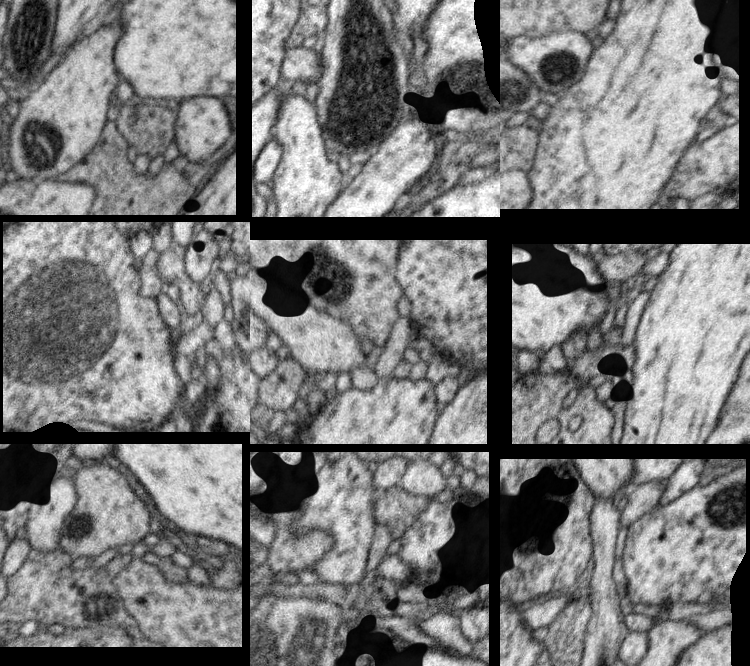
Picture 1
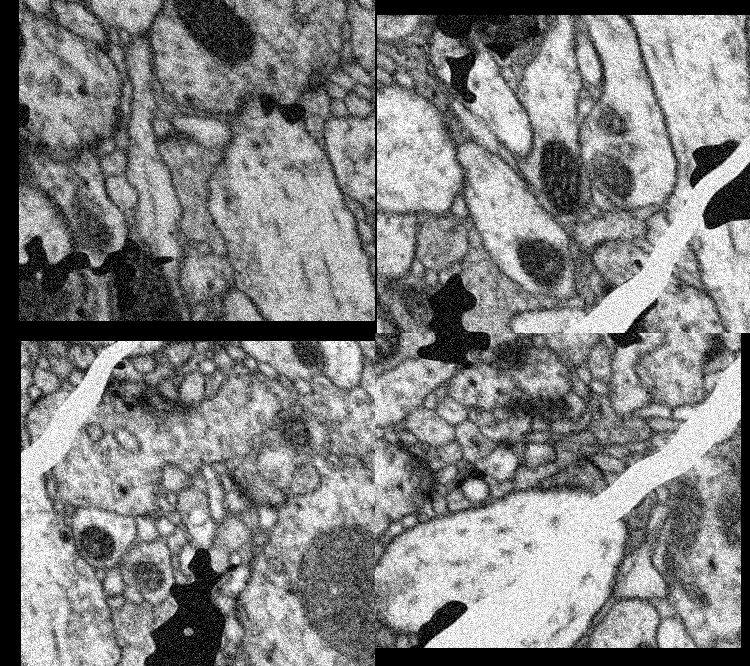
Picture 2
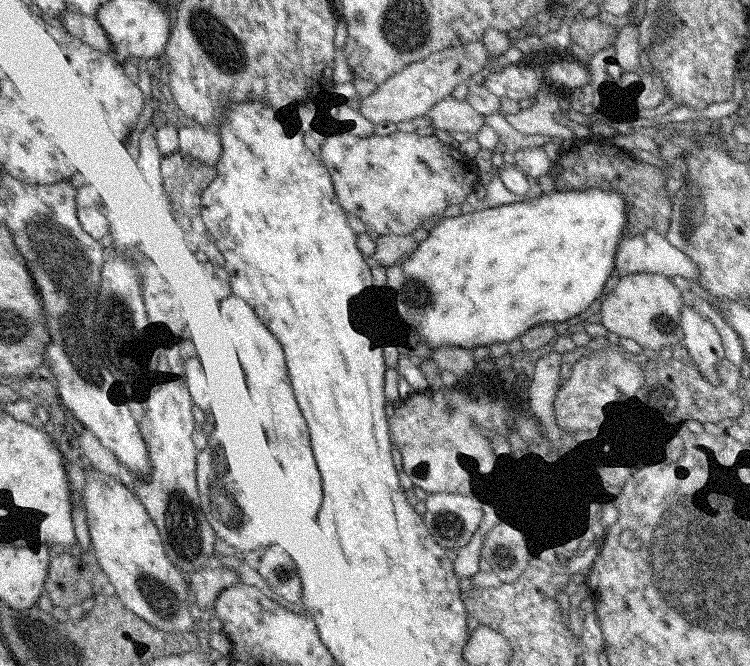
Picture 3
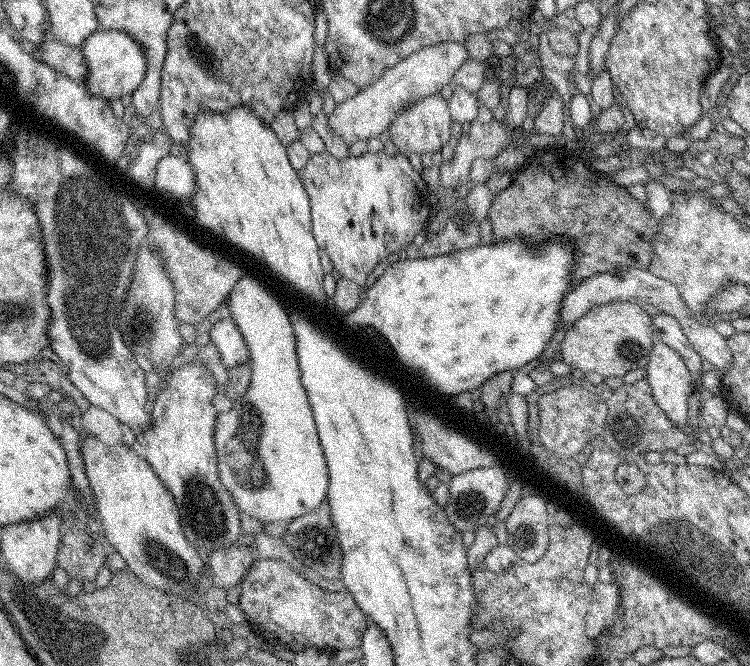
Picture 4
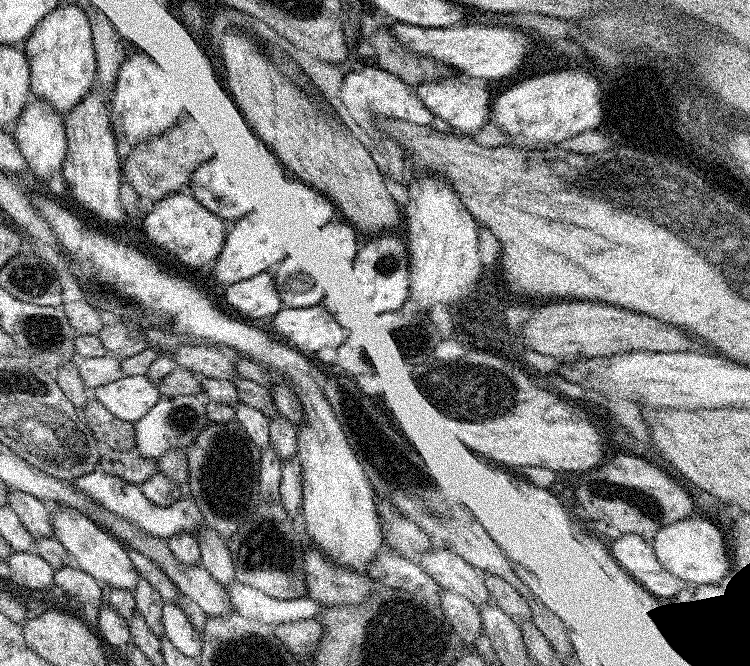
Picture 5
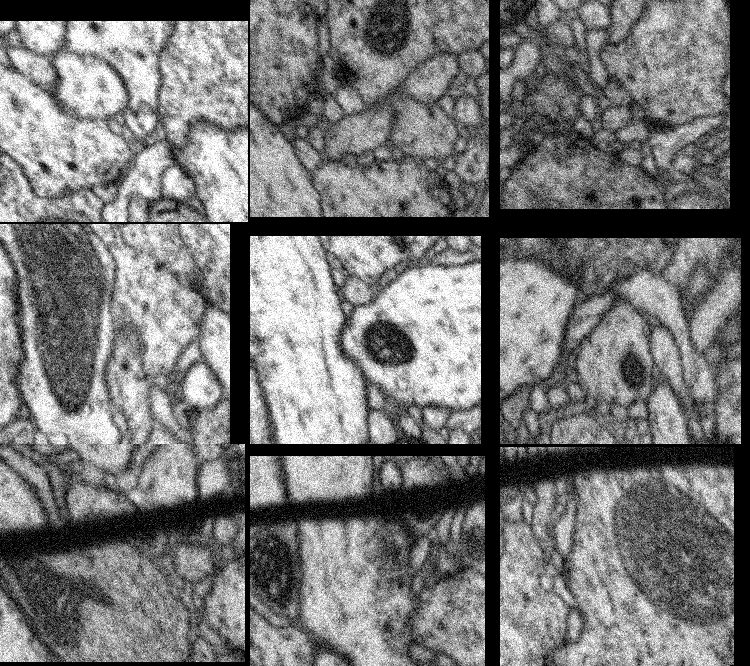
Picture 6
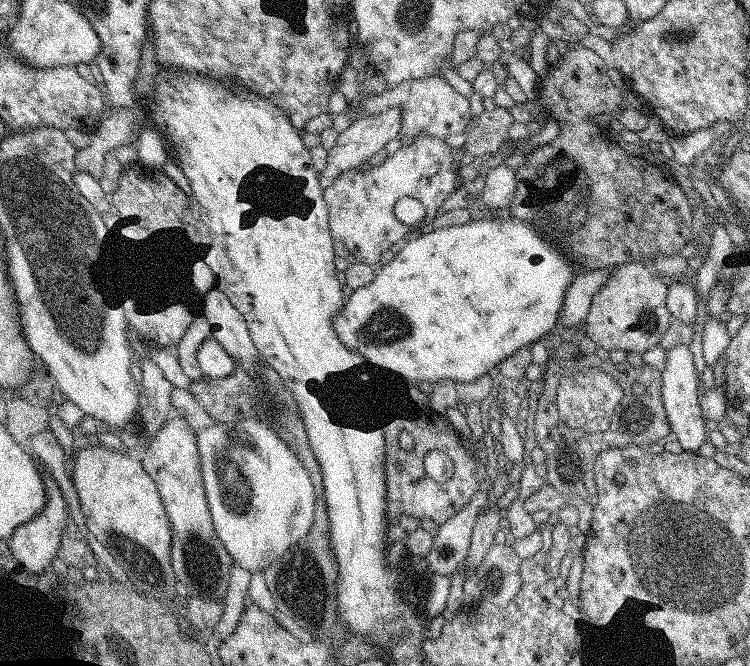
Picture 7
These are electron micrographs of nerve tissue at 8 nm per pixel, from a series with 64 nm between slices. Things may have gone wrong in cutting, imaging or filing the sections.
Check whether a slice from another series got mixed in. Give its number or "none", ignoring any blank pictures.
5

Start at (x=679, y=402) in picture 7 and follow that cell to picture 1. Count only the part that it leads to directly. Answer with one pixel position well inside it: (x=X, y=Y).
(x=48, y=511)

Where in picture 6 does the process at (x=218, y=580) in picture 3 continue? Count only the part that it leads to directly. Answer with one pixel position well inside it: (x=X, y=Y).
(x=192, y=563)

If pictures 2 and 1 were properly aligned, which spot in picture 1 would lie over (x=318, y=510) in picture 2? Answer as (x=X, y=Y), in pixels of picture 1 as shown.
(x=98, y=244)

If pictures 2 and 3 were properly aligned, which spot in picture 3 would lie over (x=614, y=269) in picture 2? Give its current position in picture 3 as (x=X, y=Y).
(x=234, y=608)

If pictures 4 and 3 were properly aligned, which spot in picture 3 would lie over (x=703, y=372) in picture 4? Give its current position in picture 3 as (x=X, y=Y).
(x=737, y=348)

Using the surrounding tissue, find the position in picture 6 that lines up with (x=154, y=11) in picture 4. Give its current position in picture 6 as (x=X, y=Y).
(x=140, y=36)

